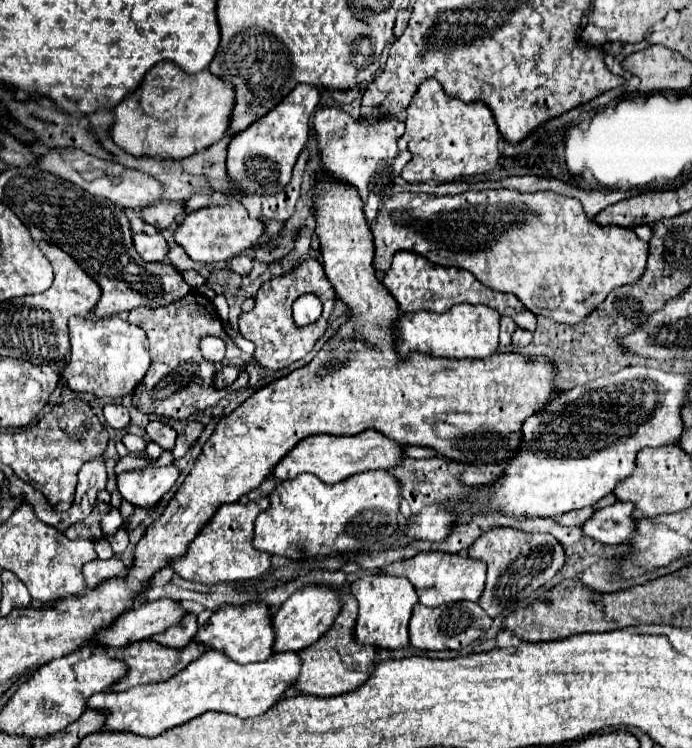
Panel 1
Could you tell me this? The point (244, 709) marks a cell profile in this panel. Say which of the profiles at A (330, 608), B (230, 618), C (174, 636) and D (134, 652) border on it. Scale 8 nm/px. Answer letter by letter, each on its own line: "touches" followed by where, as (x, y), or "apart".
A: touches (286, 651)
B: touches (236, 661)
C: apart
D: touches (162, 679)

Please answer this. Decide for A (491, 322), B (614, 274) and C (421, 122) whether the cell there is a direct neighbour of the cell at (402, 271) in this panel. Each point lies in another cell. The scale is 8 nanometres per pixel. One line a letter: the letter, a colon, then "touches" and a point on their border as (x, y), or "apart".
A: touches (454, 305)
B: touches (467, 271)
C: apart

